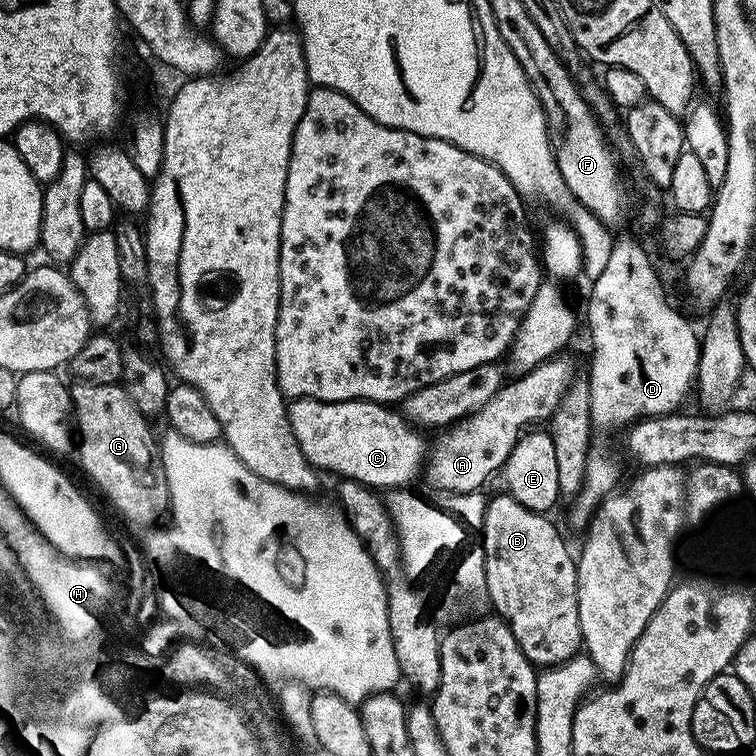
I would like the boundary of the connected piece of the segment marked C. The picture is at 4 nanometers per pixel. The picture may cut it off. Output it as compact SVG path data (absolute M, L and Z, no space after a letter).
M302 398L288 404L288 417L294 438L298 438L298 446L302 446L302 454L306 454L313 468L321 473L333 472L336 478L357 480L373 490L404 490L415 476L417 479L421 475L426 459L425 433L408 423L408 419L395 407L377 404L375 400L326 402Z

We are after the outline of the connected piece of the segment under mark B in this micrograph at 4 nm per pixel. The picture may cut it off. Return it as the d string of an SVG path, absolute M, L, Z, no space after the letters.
M501 494L487 501L482 531L484 573L490 608L508 624L521 652L529 662L541 669L564 664L582 648L582 630L578 626L578 578L574 552L568 549L560 532L543 512L526 510L512 496Z

